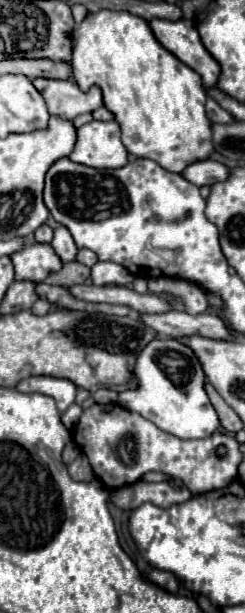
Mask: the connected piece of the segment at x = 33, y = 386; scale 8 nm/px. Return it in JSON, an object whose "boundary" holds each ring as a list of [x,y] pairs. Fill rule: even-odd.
{"boundary":[[[26,377],[22,379],[16,389],[20,393],[42,393],[56,401],[58,411],[64,413],[76,397],[76,385],[68,379],[56,379],[56,377]]]}

